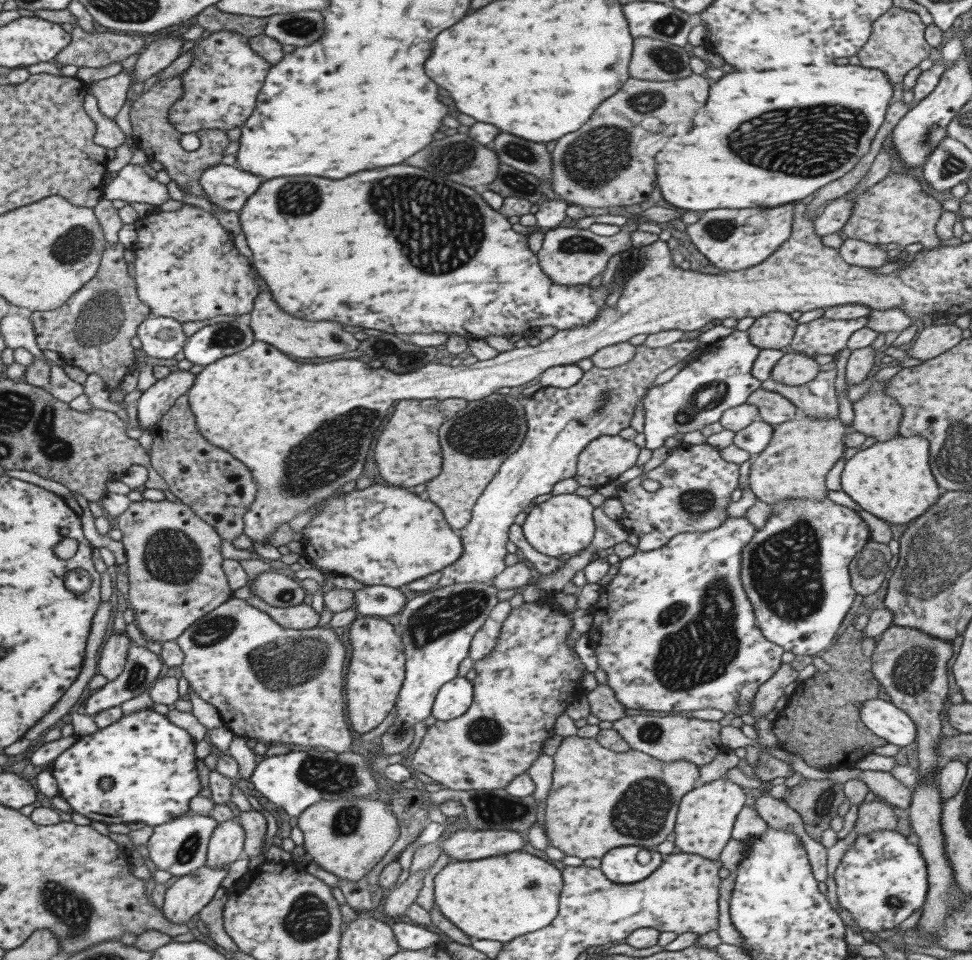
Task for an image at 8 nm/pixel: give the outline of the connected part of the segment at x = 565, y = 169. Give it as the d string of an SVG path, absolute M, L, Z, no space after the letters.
M693 73L685 79L675 81L627 78L615 94L599 103L591 114L591 120L587 120L587 124L557 140L550 153L551 190L570 205L604 210L608 206L629 208L630 205L647 200L655 182L653 172L655 154L665 144L665 138L675 136L675 128L679 128L680 124L691 124L691 116L695 114L695 110L705 104L709 84L704 75Z

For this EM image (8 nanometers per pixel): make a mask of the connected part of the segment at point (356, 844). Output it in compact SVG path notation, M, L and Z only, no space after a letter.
M375 797L321 800L308 806L297 817L296 824L302 830L305 856L348 884L357 882L383 858L399 836L394 814L384 808Z

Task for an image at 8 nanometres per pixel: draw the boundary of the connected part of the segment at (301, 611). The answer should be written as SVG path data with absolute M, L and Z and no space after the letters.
M250 594L246 602L267 614L281 628L287 630L309 630L319 623L319 616L315 610L309 605L309 601L304 601L295 606L287 608L277 608L277 606L269 606L265 604L256 594Z

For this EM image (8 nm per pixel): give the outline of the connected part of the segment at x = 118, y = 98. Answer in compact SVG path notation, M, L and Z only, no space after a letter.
M121 71L111 78L87 85L87 92L95 97L99 112L113 119L115 114L121 110L130 84L131 76Z

